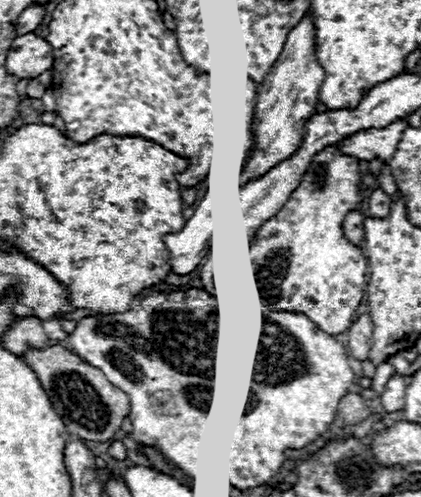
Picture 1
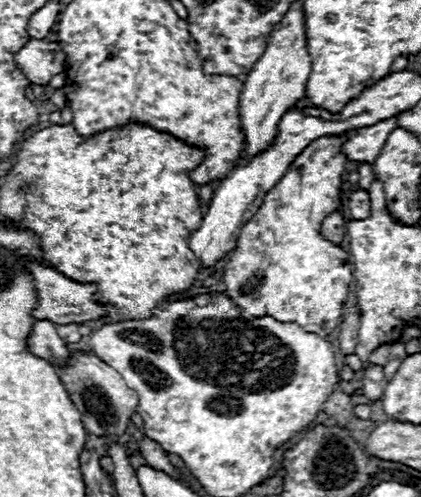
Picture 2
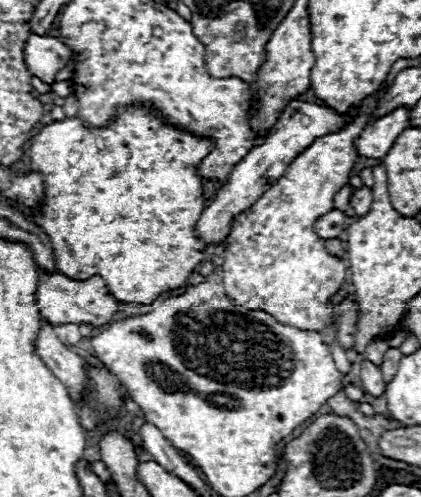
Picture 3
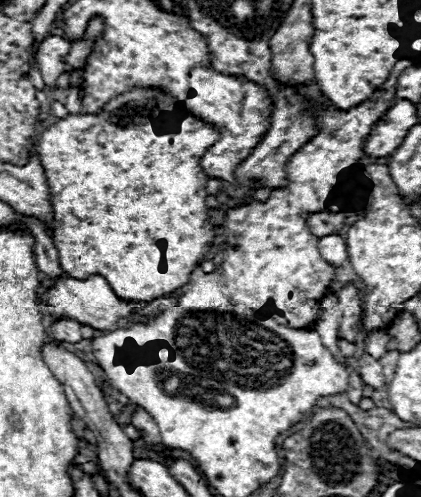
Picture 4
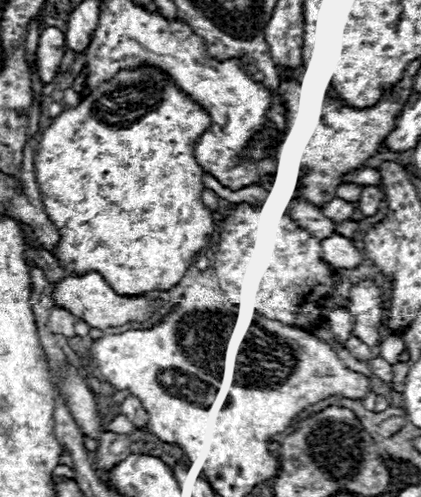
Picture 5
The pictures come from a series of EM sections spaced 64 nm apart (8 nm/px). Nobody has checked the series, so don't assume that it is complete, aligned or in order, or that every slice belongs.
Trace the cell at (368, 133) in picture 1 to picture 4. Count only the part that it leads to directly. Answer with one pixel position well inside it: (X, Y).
(383, 139)

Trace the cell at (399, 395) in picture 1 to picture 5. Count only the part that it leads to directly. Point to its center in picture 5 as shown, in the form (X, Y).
(381, 368)

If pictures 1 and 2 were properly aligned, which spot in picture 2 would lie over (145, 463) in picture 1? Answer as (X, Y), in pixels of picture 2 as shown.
(160, 467)

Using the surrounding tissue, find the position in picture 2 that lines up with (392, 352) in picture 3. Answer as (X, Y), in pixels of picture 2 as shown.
(396, 351)

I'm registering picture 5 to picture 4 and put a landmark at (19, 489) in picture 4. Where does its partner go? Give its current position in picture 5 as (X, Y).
(8, 496)

